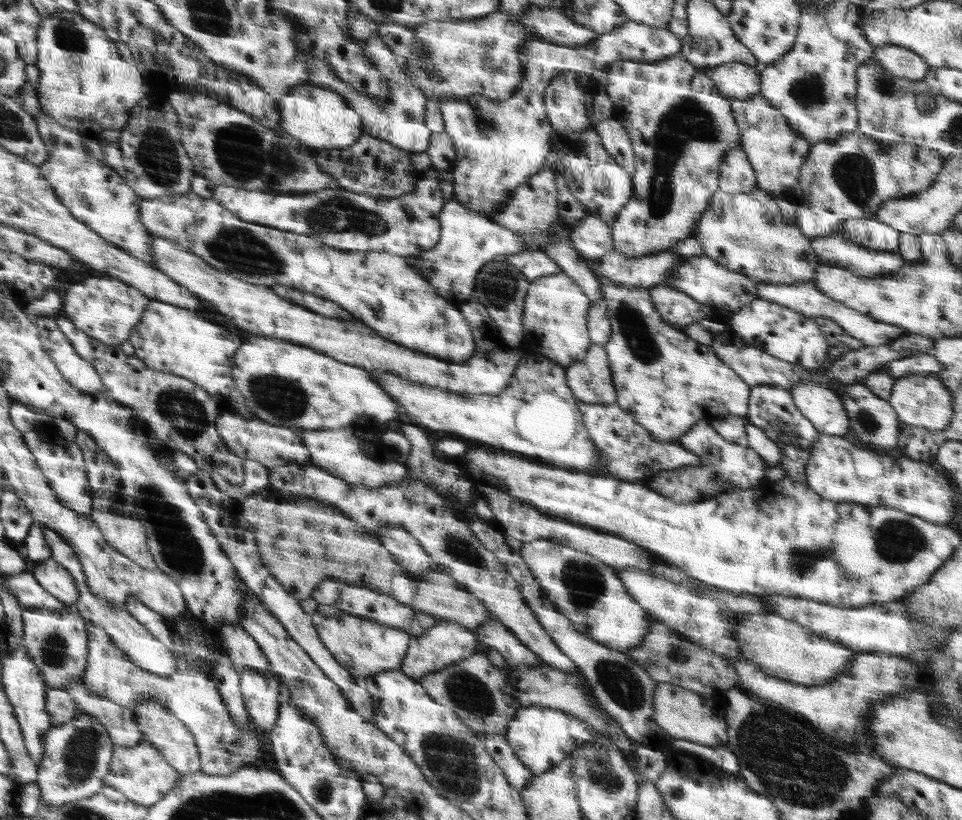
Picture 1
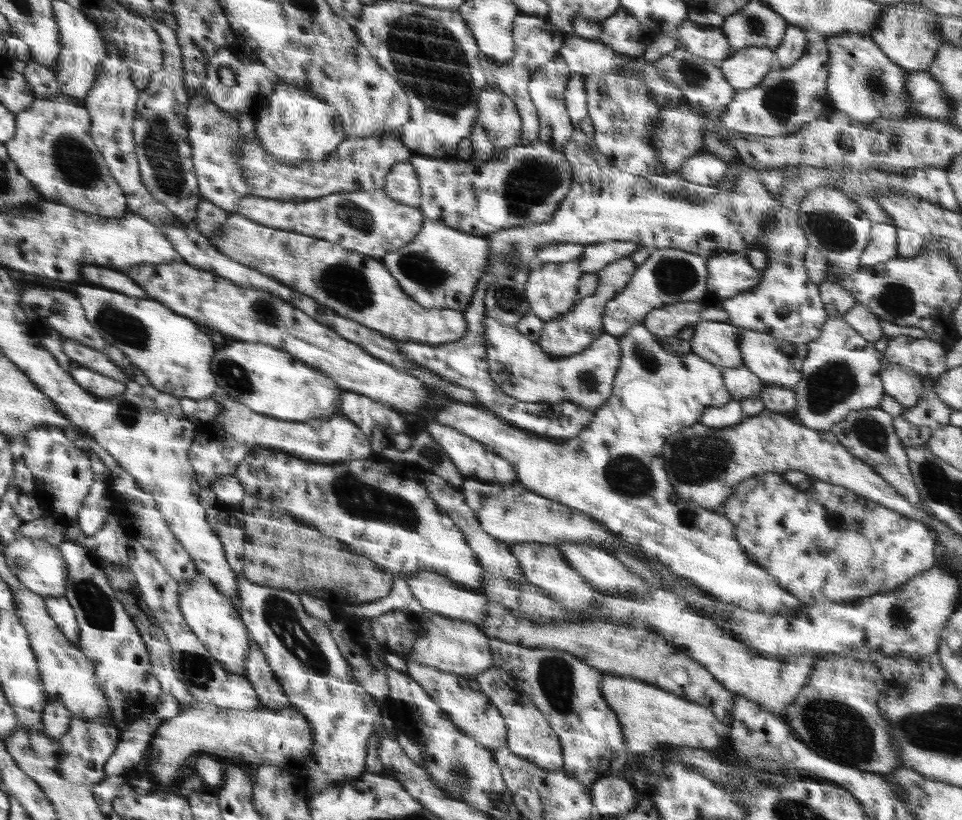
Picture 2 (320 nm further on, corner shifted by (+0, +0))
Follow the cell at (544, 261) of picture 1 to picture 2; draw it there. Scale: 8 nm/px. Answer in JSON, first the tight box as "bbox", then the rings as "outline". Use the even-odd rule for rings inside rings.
{"bbox":[382,218,489,310],"outline":[[[425,218],[420,232],[401,249],[386,253],[382,261],[401,283],[402,291],[428,309],[466,310],[477,282],[489,269],[489,242],[482,235],[456,230],[443,222]]]}

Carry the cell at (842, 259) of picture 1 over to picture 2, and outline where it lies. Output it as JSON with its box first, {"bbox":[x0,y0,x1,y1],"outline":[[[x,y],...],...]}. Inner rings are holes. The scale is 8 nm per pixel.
{"bbox":[860,223,898,267],"outline":[[[873,223],[869,245],[860,257],[862,267],[872,266],[898,256],[896,227],[890,223]]]}

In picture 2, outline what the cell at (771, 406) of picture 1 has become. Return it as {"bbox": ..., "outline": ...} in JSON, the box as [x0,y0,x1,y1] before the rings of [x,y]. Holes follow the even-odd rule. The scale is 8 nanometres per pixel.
{"bbox":[721,365,765,401],"outline":[[[746,365],[734,368],[721,367],[724,384],[737,401],[742,399],[759,399],[765,382],[758,378]]]}

